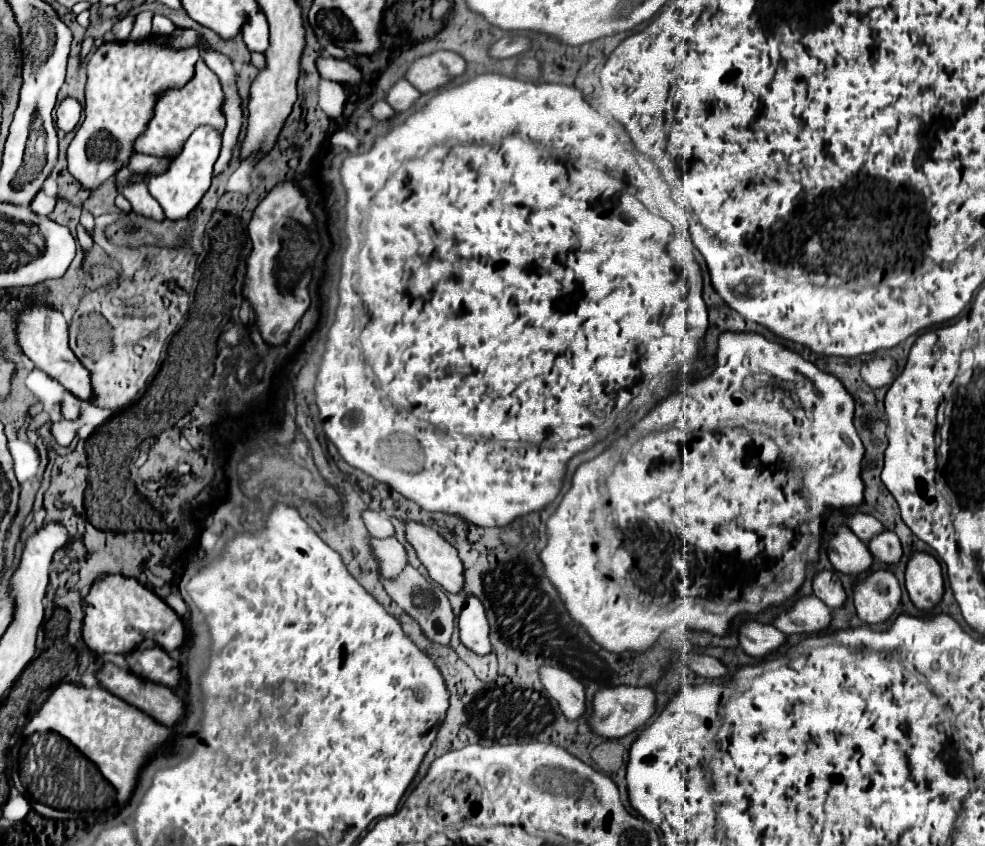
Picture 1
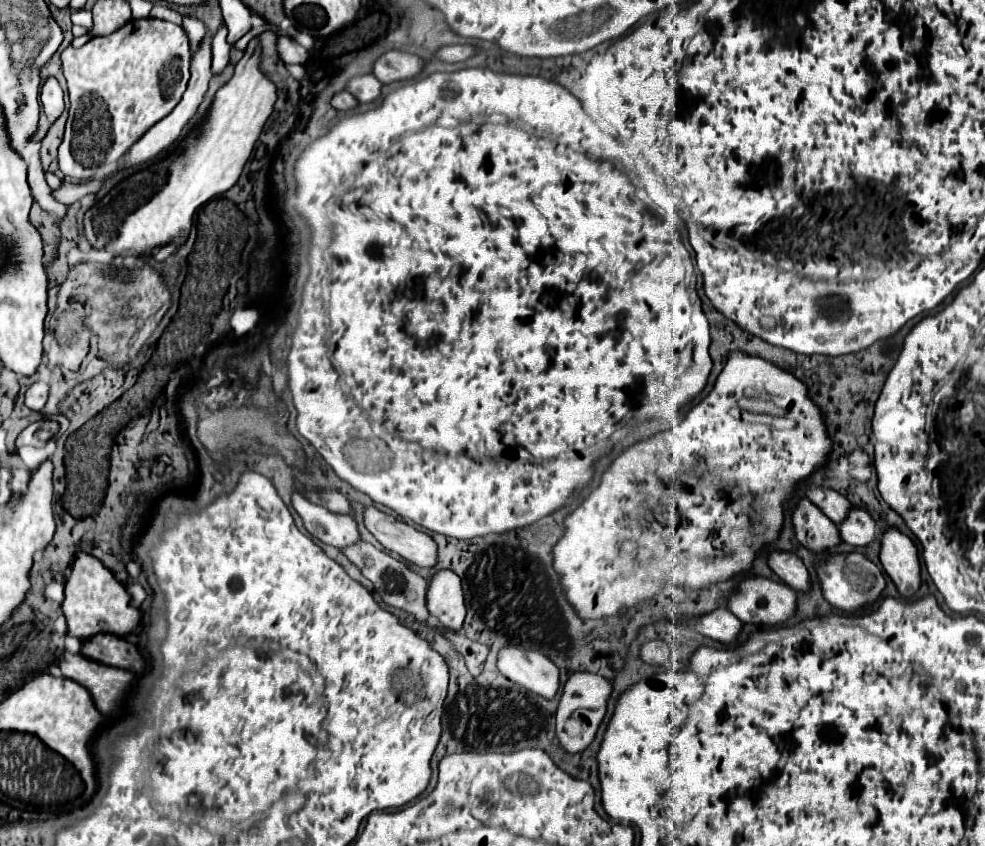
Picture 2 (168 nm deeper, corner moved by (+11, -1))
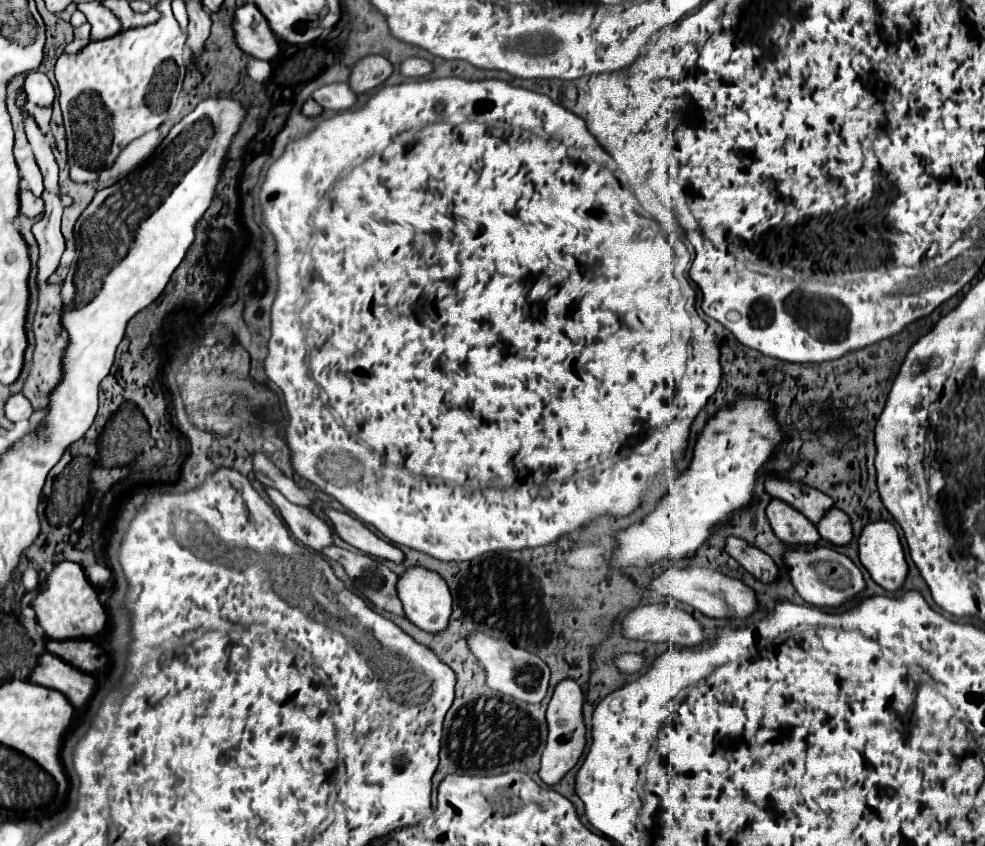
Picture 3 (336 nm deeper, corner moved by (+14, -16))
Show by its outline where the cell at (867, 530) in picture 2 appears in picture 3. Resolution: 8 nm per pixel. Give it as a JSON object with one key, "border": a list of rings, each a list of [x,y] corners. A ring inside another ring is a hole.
{"border":[[[832,508],[818,524],[818,532],[820,536],[834,544],[834,546],[846,546],[850,544],[850,540],[854,538],[854,530],[852,530],[852,522],[846,516],[846,512]]]}

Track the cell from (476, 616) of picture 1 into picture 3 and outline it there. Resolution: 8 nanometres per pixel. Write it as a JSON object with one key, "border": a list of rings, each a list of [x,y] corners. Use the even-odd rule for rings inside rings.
{"border":[[[408,568],[400,578],[398,578],[398,596],[402,600],[406,618],[416,624],[418,628],[426,632],[444,632],[450,622],[452,614],[452,596],[448,590],[448,584],[442,580],[438,572],[430,572],[426,568]]]}

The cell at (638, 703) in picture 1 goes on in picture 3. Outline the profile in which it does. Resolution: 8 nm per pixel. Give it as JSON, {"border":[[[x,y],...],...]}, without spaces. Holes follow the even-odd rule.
{"border":[[[562,680],[556,690],[554,696],[548,704],[546,710],[546,720],[548,720],[548,740],[546,740],[546,748],[542,754],[542,768],[540,768],[540,778],[546,784],[556,784],[564,778],[564,774],[568,770],[572,770],[586,746],[586,724],[584,724],[584,716],[582,716],[582,706],[584,706],[584,692],[578,686],[578,682],[574,680]]]}

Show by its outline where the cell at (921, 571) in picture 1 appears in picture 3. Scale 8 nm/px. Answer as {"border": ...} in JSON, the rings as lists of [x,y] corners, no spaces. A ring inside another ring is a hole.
{"border":[[[874,522],[866,526],[858,538],[858,546],[860,562],[876,584],[886,592],[896,592],[904,586],[908,564],[898,532],[890,522]]]}

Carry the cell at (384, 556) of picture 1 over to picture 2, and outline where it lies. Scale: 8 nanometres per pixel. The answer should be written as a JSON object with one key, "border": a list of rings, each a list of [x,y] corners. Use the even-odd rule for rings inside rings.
{"border":[[[293,491],[293,509],[303,519],[303,525],[309,531],[309,535],[327,545],[343,549],[359,541],[357,525],[349,515],[329,513],[329,509],[321,505],[313,505],[299,491]]]}

